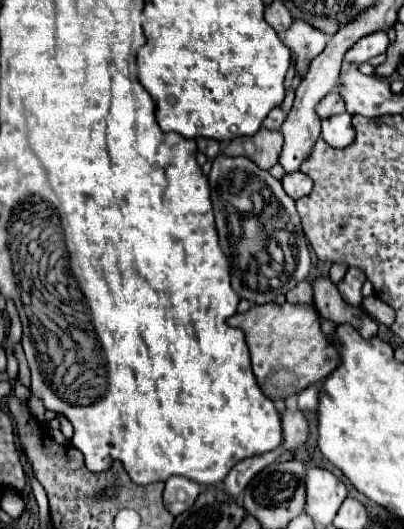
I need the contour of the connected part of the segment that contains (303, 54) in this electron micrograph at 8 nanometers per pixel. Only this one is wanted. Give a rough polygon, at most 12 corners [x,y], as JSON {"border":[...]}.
{"border":[[296,19],[284,45],[296,55],[296,73],[306,75],[328,37]]}

